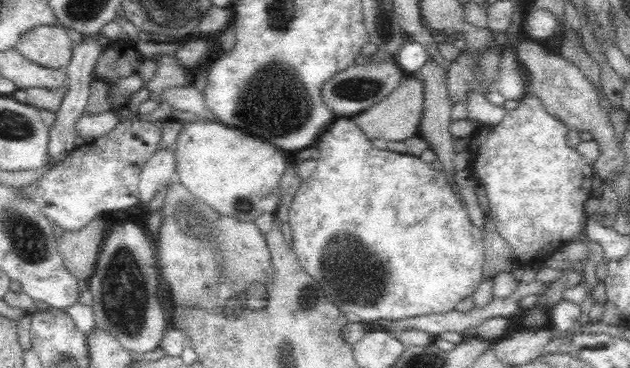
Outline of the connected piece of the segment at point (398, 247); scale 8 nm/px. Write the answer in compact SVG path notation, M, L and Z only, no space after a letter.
M337 117L327 131L319 136L315 147L321 153L317 162L318 165L313 170L311 177L299 184L290 203L289 227L292 232L290 248L297 256L304 272L321 284L321 287L323 287L322 293L325 293L327 299L345 314L348 322L372 322L377 326L387 320L397 321L397 319L419 317L419 315L447 313L454 310L455 305L461 299L472 295L482 281L484 264L482 231L475 228L475 224L471 222L465 206L460 203L441 170L436 170L415 155L393 153L393 151L387 149L376 149L371 140L353 122L353 119L347 117Z

